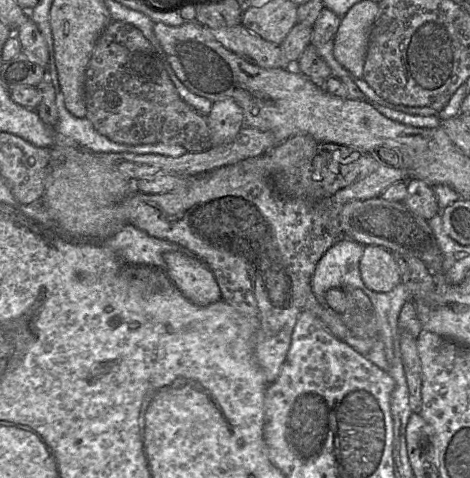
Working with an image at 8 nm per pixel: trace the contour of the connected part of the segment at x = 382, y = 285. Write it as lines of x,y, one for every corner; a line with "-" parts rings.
364,246
360,274
365,286
378,293
389,292
401,283
393,253
379,246

